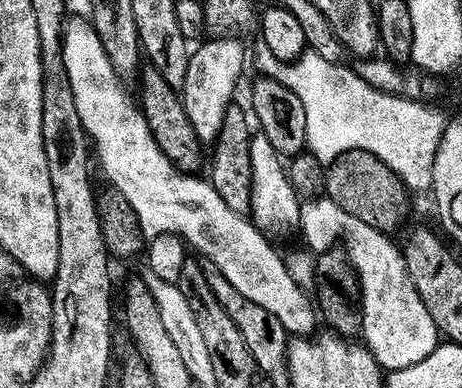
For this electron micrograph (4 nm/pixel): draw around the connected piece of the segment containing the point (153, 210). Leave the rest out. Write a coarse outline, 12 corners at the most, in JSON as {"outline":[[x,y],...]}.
{"outline":[[86,17],[61,26],[77,116],[147,240],[178,234],[288,335],[316,307],[206,177],[179,170]]}

